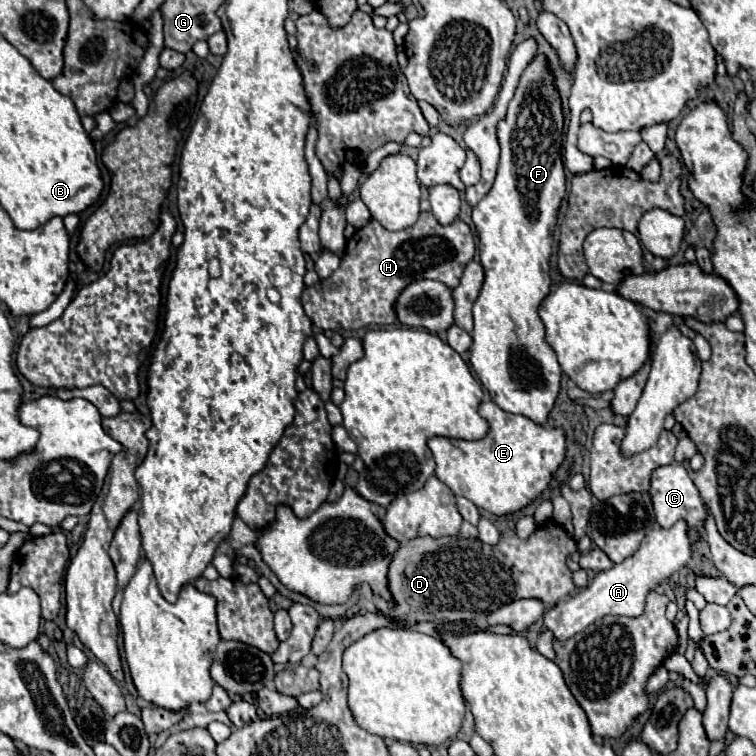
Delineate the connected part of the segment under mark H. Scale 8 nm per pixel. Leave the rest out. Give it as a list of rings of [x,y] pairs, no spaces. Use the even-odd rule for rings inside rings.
[[[425,211],[413,227],[395,233],[387,231],[379,221],[369,221],[347,241],[339,269],[321,283],[303,289],[303,309],[313,325],[323,331],[355,331],[371,325],[393,325],[397,321],[397,295],[401,295],[409,283],[437,279],[449,289],[455,289],[473,255],[473,233],[461,219],[443,227],[431,211]]]

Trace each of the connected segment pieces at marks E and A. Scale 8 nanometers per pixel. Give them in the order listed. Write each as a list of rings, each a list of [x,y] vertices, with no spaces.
[[[493,401],[479,405],[479,415],[489,423],[489,433],[479,441],[431,437],[427,447],[435,459],[435,477],[455,495],[463,495],[479,509],[493,515],[513,513],[537,499],[549,485],[551,475],[565,459],[563,429],[533,423],[523,415],[513,415]]]
[[[677,521],[669,529],[653,527],[649,535],[645,535],[645,539],[641,541],[641,547],[629,559],[613,565],[607,571],[599,571],[591,581],[591,585],[551,607],[545,613],[545,629],[551,629],[555,637],[565,641],[605,615],[639,617],[645,607],[645,595],[651,589],[655,589],[661,581],[665,581],[681,567],[685,567],[689,559],[691,559],[691,539],[689,539],[689,525],[685,521]]]

